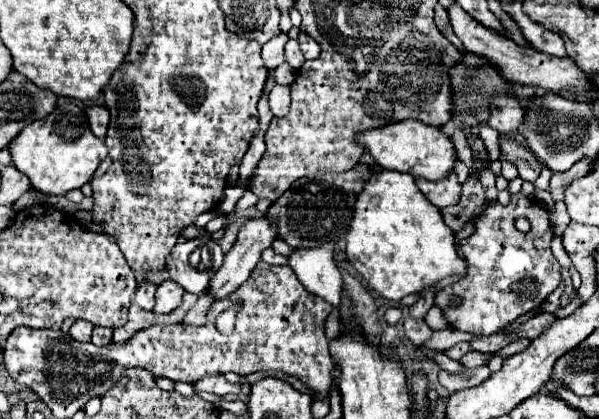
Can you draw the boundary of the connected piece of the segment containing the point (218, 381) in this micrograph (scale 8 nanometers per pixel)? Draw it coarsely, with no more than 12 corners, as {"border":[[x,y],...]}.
{"border":[[224,375],[206,376],[196,389],[225,396],[239,394],[243,379],[229,383]]}

